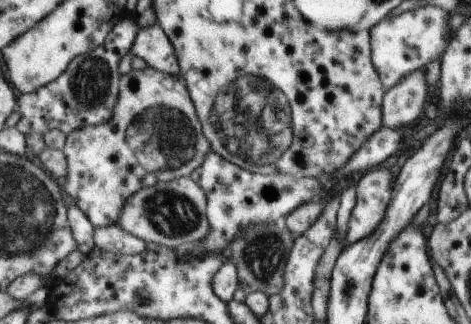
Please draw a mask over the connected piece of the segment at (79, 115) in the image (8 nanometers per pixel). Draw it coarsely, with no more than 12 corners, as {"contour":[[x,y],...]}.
{"contour":[[122,21],[53,84],[22,95],[24,134],[113,121],[121,64],[142,27]]}

